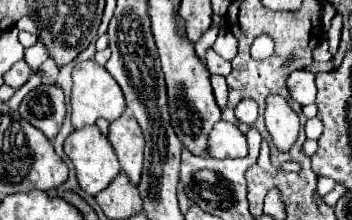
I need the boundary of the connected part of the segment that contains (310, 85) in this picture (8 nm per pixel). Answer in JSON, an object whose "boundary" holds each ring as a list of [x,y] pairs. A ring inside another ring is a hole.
{"boundary":[[[297,70],[289,76],[287,80],[291,98],[297,100],[299,104],[307,106],[315,102],[315,94],[317,94],[317,86],[315,86],[315,74],[309,70]]]}

